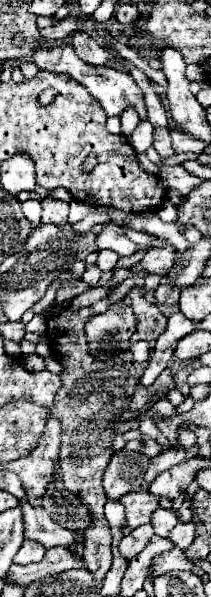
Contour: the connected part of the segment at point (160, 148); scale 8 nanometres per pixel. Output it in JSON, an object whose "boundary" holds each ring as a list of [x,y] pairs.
{"boundary":[[[157,128],[155,130],[155,138],[153,138],[153,148],[159,152],[161,158],[169,158],[173,156],[173,148],[171,148],[171,138],[169,138],[169,128]]]}

